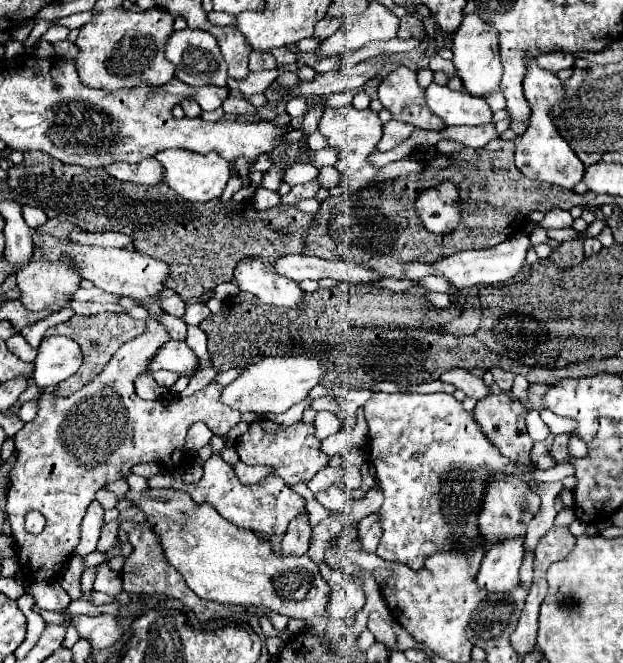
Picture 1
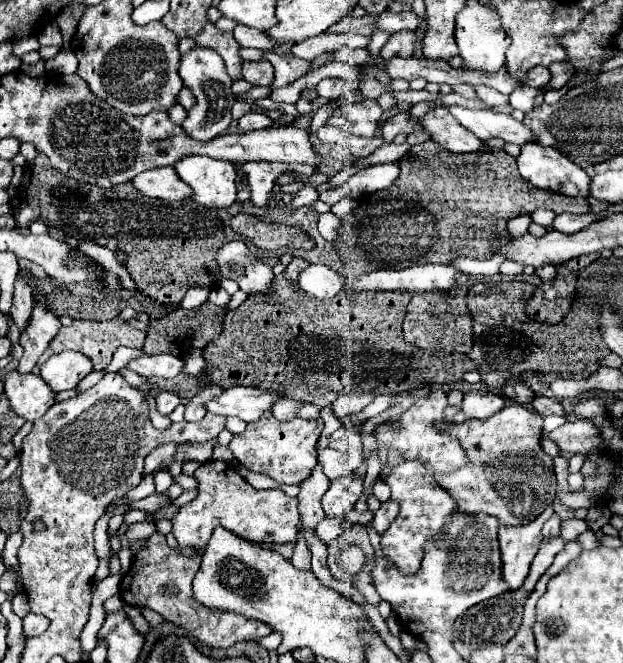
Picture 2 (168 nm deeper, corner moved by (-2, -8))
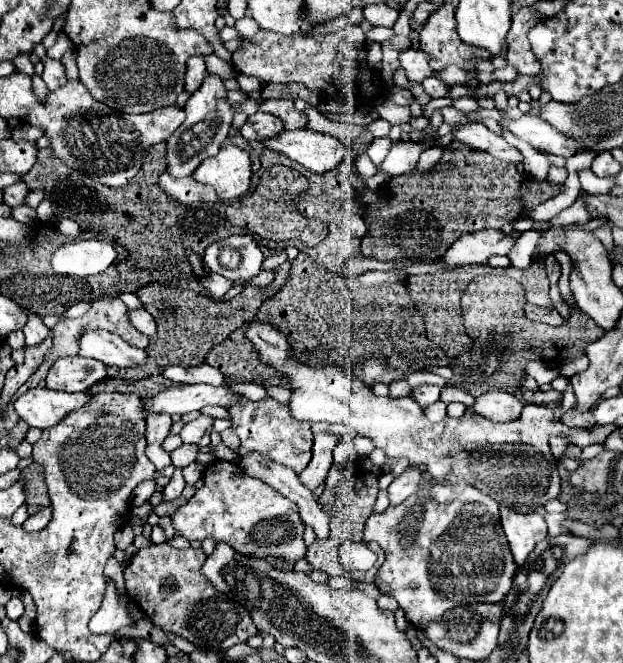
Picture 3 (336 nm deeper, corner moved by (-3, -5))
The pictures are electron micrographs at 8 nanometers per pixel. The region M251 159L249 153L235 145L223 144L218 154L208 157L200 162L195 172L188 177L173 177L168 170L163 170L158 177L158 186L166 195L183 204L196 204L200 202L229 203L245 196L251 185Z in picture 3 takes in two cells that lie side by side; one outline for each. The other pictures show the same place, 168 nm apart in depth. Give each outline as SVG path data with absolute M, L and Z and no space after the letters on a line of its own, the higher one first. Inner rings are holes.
M225 143L218 154L201 161L191 176L198 183L214 188L219 202L229 203L245 196L251 175L249 153Z
M163 170L158 177L158 186L166 195L183 204L217 202L216 190L209 185L198 183L192 176L173 177L168 170Z

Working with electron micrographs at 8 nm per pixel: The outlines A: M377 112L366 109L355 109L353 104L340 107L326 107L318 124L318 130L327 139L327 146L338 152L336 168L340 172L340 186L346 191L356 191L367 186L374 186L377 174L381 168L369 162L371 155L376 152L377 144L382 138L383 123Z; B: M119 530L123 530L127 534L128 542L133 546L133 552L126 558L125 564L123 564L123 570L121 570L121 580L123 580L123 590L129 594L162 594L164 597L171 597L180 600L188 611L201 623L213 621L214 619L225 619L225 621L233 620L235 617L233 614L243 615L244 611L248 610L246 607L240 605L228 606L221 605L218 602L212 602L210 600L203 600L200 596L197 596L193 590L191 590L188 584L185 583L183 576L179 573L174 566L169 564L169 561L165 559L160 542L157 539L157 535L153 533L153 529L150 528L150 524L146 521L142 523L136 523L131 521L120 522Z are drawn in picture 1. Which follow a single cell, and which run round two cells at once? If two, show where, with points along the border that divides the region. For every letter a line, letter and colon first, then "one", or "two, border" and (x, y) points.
A: one
B: one

